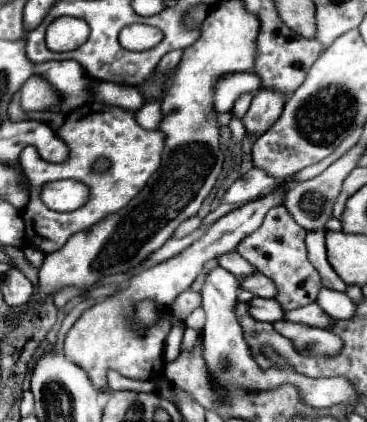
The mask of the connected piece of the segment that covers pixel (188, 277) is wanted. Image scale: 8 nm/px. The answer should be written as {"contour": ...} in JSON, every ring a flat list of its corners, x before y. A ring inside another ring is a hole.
{"contour":[[275,187,269,195,241,205,239,209,217,219,199,241,195,241,191,247,187,247,179,255,175,255,159,265,153,265,149,269,139,269,137,273,133,273,131,281,125,289,121,289,113,297,107,297,101,303,95,303,75,321,75,325,71,327,71,331,65,337,63,355,69,361,73,361,75,365,79,365,81,369,85,369,91,383,99,391,109,389,107,371,111,371,111,369,121,373,123,377,129,377,129,379,149,381,149,379,161,377,165,371,163,345,165,345,165,337,173,325,169,319,171,303,175,301,175,297,179,293,183,293,191,287,191,283,201,273,205,261,219,257,223,253,235,251,235,247,241,243,241,239,251,235,261,225,261,219,265,217,265,213,271,207,281,205,281,191,285,191,285,187],[145,299,151,299,155,303,155,307,161,307,159,319,149,327,141,327,135,323,135,307,137,307,137,303,141,303]]}

